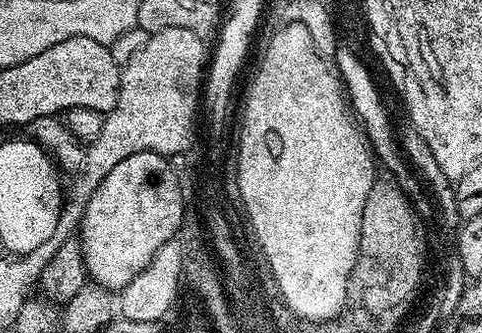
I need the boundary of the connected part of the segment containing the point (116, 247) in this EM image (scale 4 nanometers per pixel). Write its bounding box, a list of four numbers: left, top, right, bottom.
[80,151,183,292]

